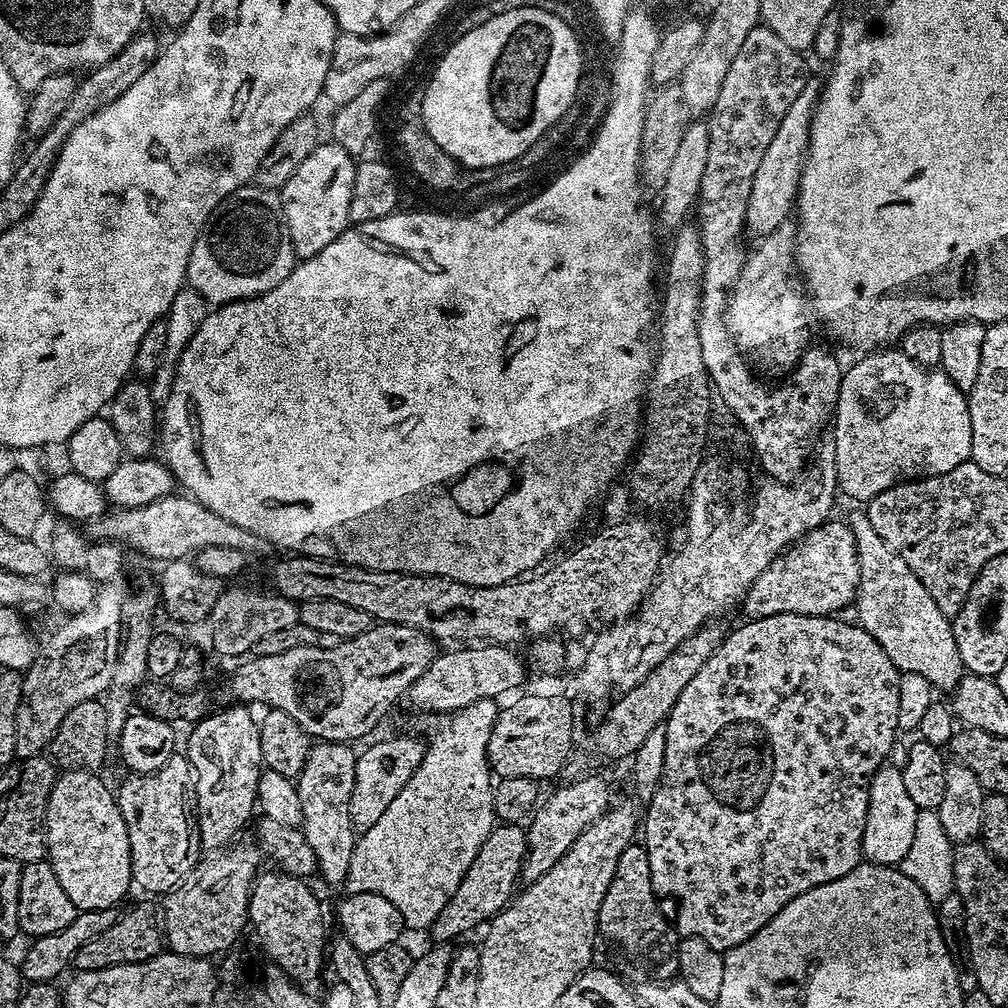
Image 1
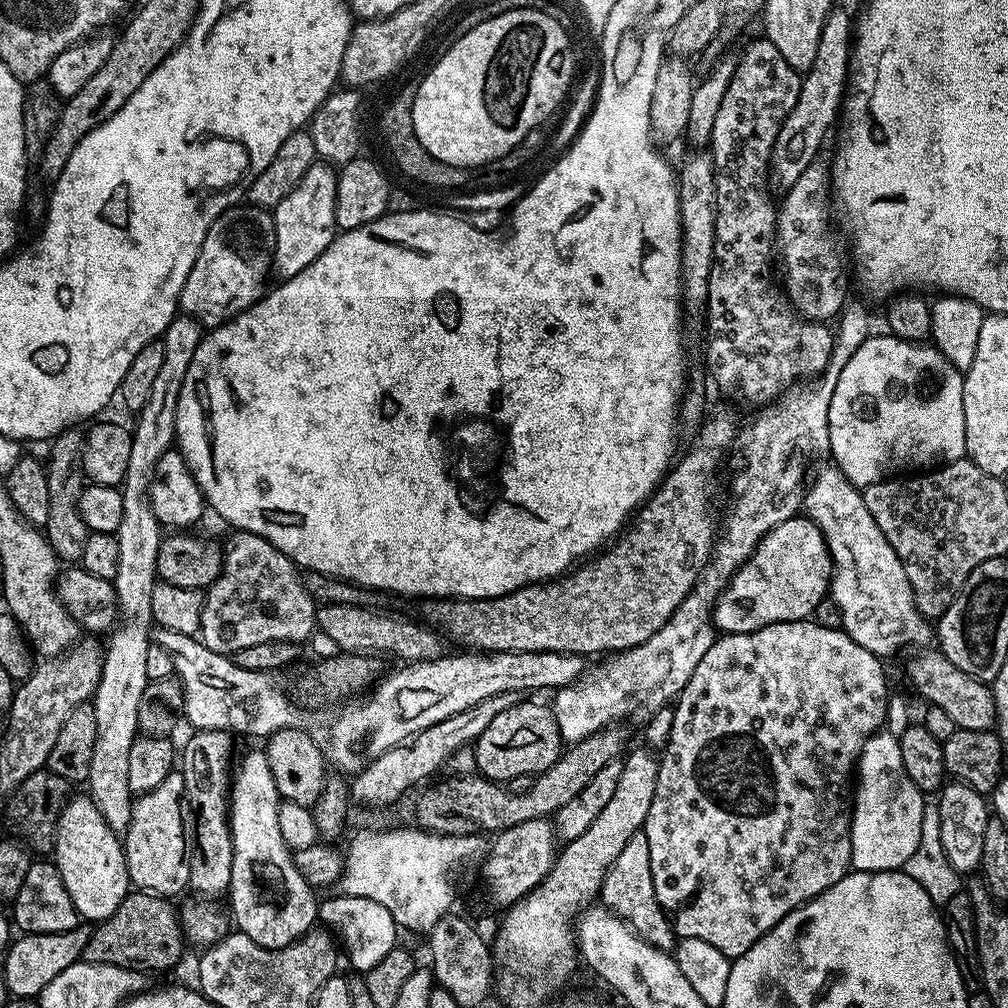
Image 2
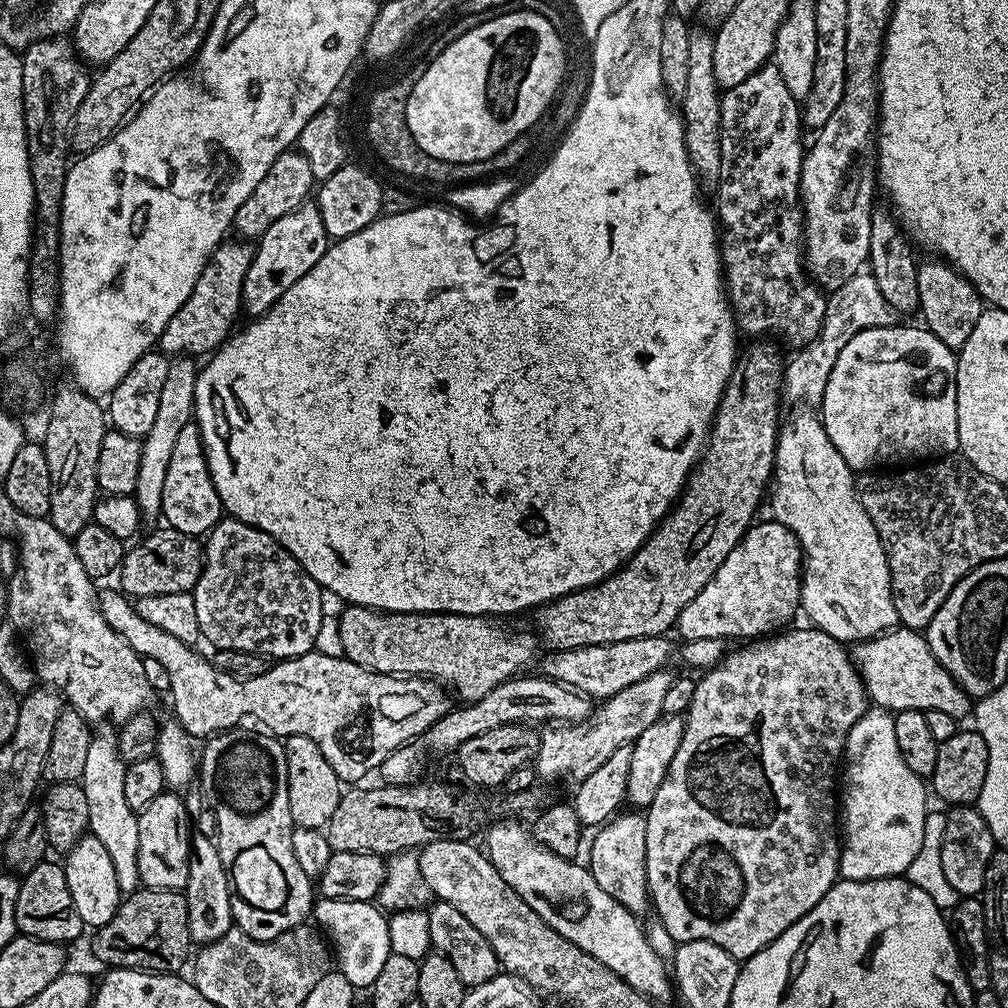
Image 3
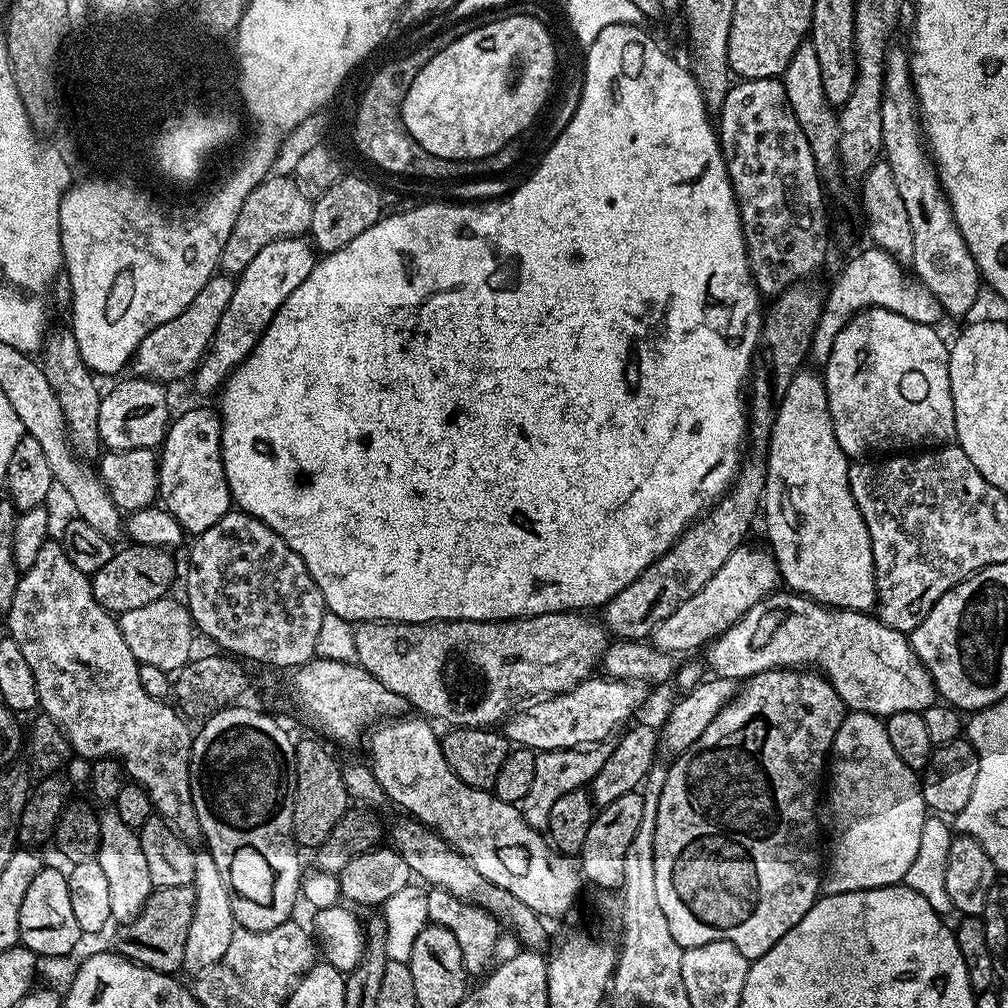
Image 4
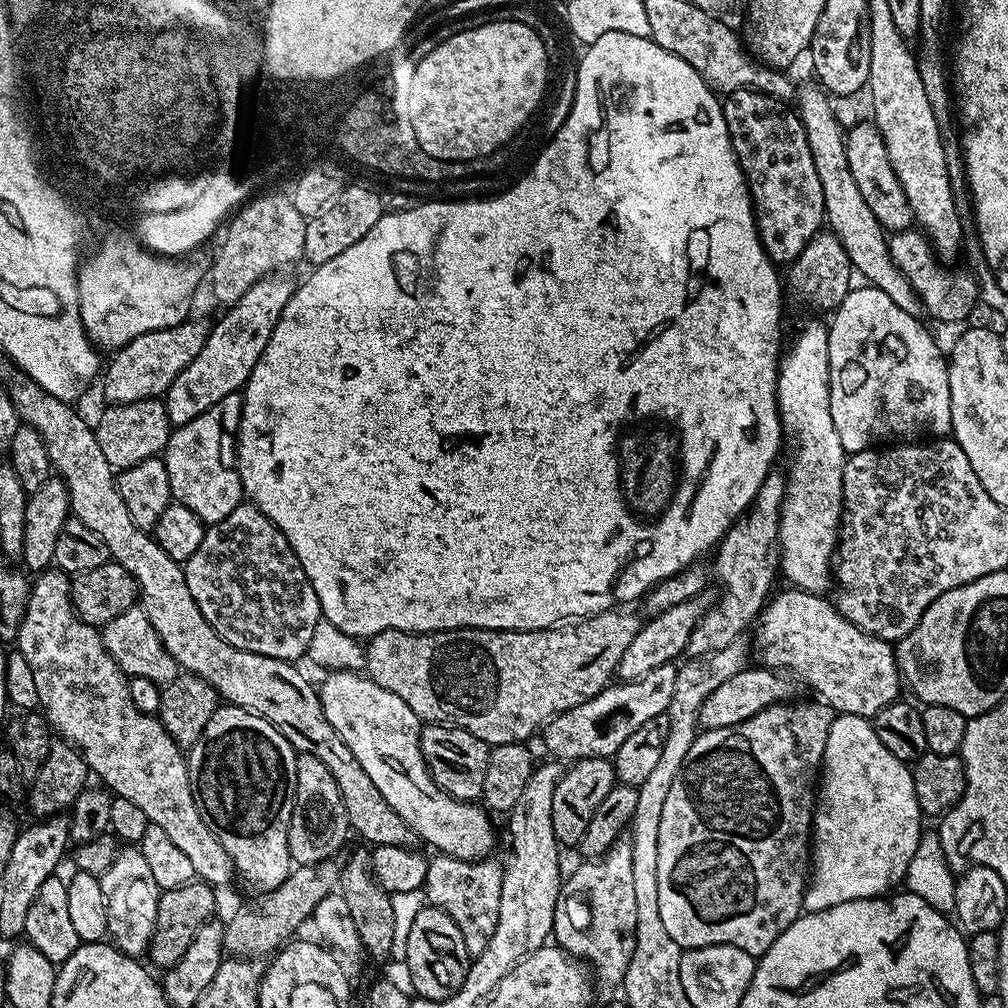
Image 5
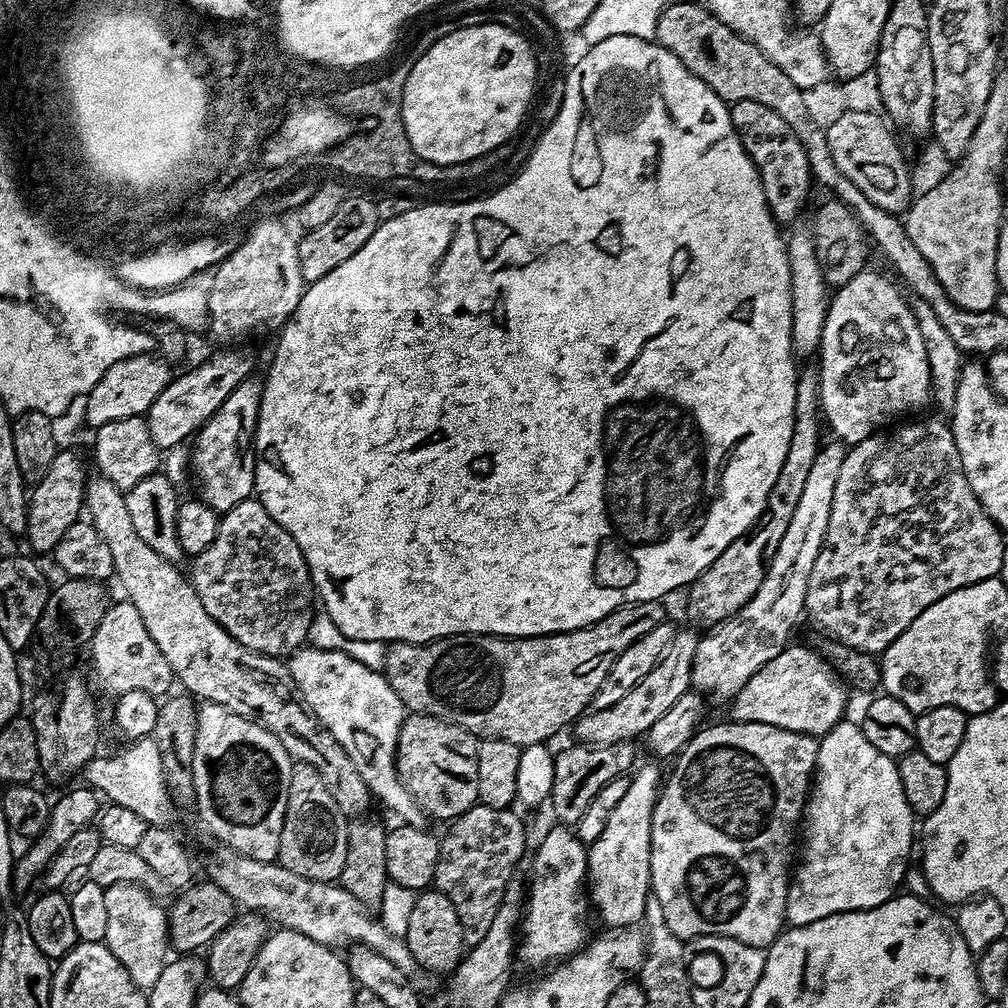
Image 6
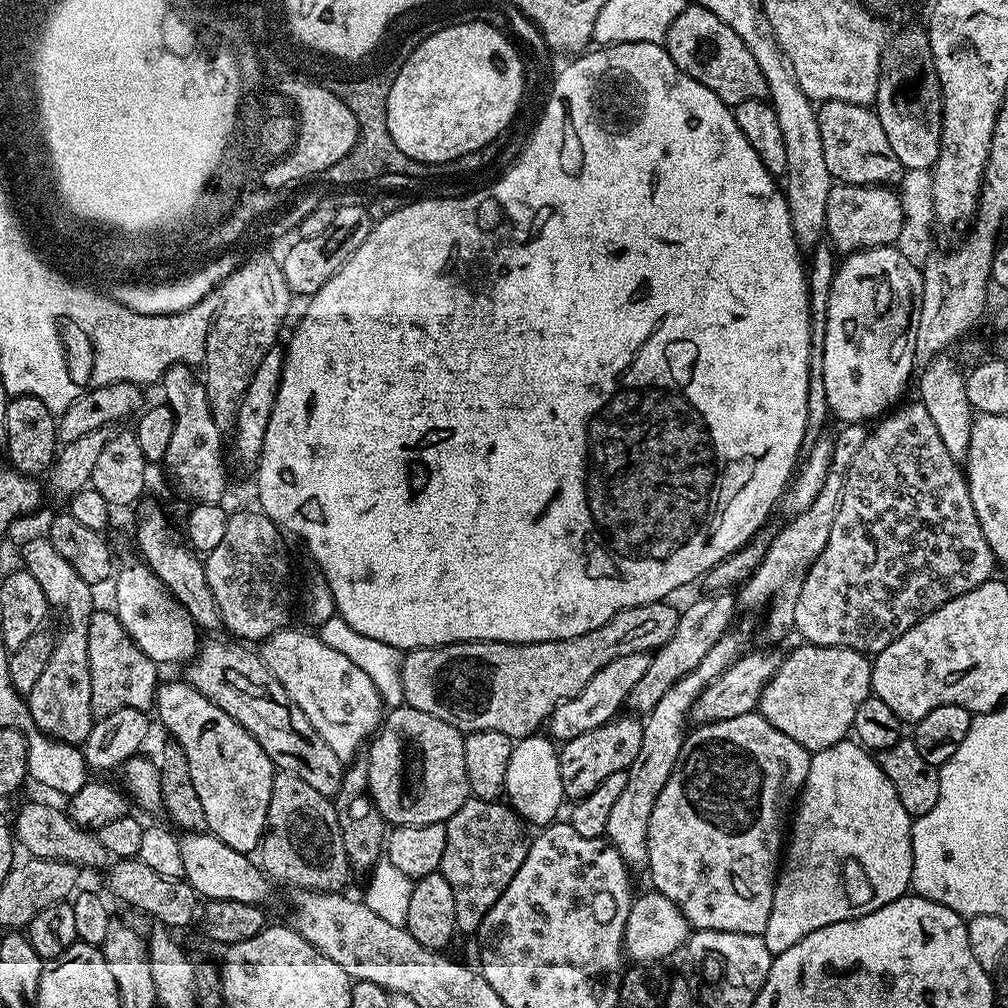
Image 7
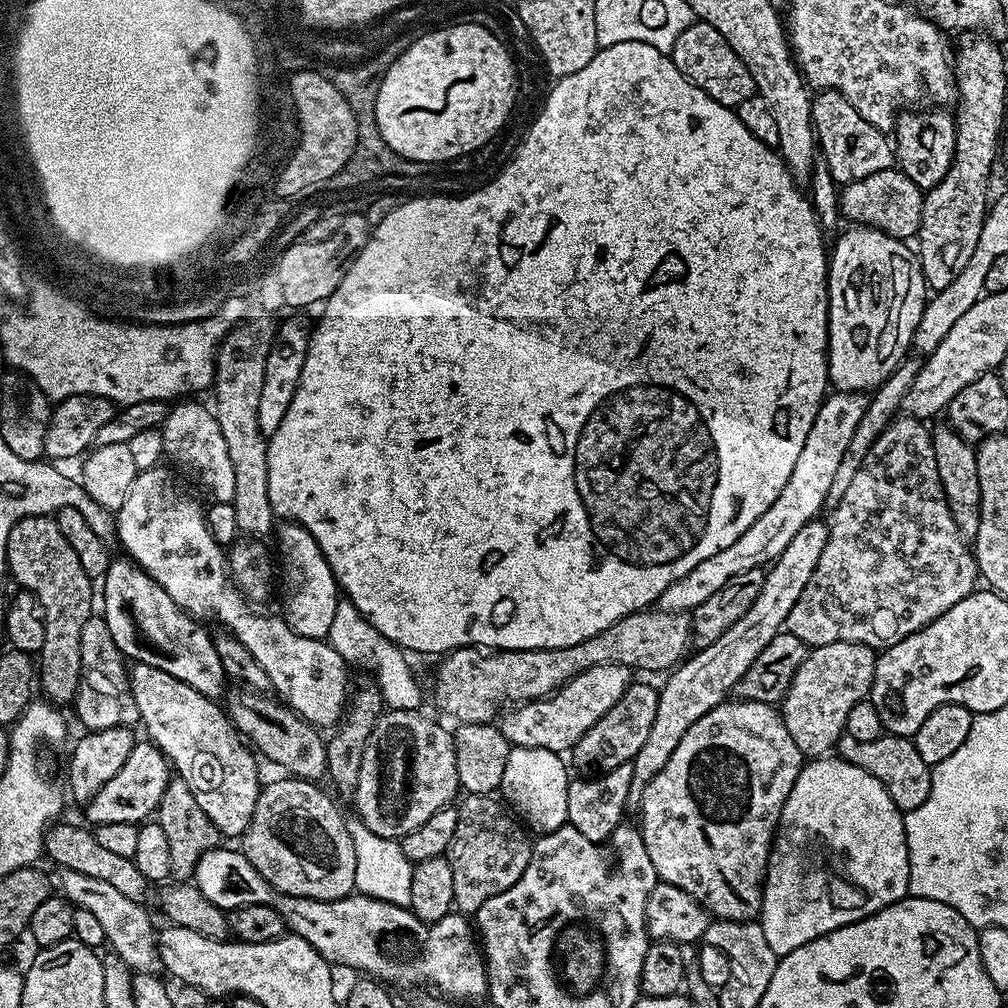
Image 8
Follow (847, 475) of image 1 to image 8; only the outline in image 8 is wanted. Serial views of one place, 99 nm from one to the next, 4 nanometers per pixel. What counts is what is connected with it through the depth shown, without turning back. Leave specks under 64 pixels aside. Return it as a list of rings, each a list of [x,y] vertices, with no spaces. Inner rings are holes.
[[[867,226],[848,227],[852,228],[846,229],[847,227],[845,227],[835,237],[835,239],[837,238],[836,245],[833,248],[831,245],[830,259],[828,262],[828,378],[831,387],[835,391],[868,394],[879,388],[884,380],[909,355],[910,349],[912,348],[912,335],[916,333],[916,327],[924,313],[924,305],[926,303],[926,295],[924,296],[924,292],[926,293],[926,285],[924,282],[924,272],[920,268],[917,253],[913,249],[911,252],[908,249],[909,245],[905,241],[894,238],[890,234],[886,234],[877,228],[869,228]]]

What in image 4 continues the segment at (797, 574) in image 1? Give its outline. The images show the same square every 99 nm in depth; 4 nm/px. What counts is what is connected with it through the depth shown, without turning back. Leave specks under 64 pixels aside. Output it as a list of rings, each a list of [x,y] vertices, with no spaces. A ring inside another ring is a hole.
[[[741,546],[722,562],[718,574],[694,594],[694,598],[686,598],[666,622],[662,622],[652,631],[650,643],[659,652],[692,652],[695,648],[703,649],[705,645],[721,636],[727,628],[734,626],[762,597],[777,591],[781,583],[780,570],[776,566],[776,558],[771,551],[760,548]]]

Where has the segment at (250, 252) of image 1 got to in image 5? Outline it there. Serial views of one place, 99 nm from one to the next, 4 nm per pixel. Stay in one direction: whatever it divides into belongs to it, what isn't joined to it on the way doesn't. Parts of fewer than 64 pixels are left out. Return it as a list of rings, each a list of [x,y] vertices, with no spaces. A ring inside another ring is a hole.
[[[181,319],[180,323],[165,326],[157,332],[147,332],[134,338],[126,347],[115,349],[112,361],[107,361],[102,372],[104,396],[109,405],[138,402],[163,397],[168,387],[198,358],[198,350],[208,337],[209,321]],[[108,368],[108,369],[107,369]]]

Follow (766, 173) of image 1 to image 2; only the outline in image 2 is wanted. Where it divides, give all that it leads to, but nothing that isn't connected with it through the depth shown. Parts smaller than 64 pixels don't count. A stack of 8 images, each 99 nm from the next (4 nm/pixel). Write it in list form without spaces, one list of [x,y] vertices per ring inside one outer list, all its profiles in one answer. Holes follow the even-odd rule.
[[[840,6],[833,7],[826,22],[822,26],[822,34],[818,38],[818,54],[814,54],[814,66],[803,73],[798,90],[798,102],[794,102],[794,110],[782,122],[778,130],[778,138],[772,147],[770,176],[781,184],[781,189],[788,189],[798,182],[804,173],[821,155],[820,147],[824,144],[824,135],[838,120],[848,86],[848,65],[852,63],[852,46],[854,43],[854,20]]]

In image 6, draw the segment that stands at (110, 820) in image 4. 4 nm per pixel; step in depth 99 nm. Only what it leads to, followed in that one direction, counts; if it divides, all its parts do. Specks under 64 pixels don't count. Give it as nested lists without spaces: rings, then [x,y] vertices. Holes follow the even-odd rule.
[[[115,884],[104,889],[106,894],[106,934],[103,943],[122,962],[126,974],[141,990],[147,990],[158,982],[166,957],[170,952],[168,942],[168,913],[157,897],[137,884]]]

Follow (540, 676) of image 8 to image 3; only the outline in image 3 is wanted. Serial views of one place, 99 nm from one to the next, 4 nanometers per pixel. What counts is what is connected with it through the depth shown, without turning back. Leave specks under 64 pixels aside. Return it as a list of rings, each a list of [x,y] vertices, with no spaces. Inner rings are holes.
[[[357,604],[347,605],[343,610],[345,612],[338,616],[338,634],[342,637],[345,660],[387,676],[431,678],[449,689],[456,688],[456,696],[460,699],[457,701],[460,702],[486,698],[490,690],[519,677],[527,669],[524,667],[532,659],[537,659],[538,640],[531,631],[511,632],[508,628],[499,628],[496,625],[499,623],[483,616],[463,616],[453,612],[381,612],[378,608],[363,608]]]

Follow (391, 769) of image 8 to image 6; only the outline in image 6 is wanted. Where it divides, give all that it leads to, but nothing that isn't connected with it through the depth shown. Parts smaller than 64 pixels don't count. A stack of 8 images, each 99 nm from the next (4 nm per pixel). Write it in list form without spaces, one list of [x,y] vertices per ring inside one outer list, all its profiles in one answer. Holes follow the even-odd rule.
[[[405,715],[396,762],[399,779],[429,817],[451,822],[478,803],[478,740],[462,726],[437,716]]]

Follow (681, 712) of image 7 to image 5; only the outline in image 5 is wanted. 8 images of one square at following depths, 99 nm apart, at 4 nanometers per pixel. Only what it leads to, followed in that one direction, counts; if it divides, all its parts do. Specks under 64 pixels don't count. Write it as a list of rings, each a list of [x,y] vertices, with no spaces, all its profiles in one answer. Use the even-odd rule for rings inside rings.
[[[615,840],[600,856],[585,859],[560,885],[554,906],[552,936],[555,943],[590,969],[594,992],[607,1002],[617,995],[626,978],[638,926],[638,905],[634,898],[632,841]]]

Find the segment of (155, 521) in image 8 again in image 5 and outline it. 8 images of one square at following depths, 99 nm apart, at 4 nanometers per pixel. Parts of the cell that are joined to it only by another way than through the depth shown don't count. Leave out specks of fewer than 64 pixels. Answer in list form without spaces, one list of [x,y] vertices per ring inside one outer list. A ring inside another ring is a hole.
[[[328,672],[325,680],[318,684],[320,700],[324,703],[324,713],[334,726],[336,733],[350,746],[350,754],[358,758],[362,770],[370,774],[370,782],[378,786],[378,794],[390,802],[390,806],[410,827],[416,831],[421,841],[425,840],[437,853],[453,856],[459,860],[483,860],[493,855],[492,847],[496,844],[496,832],[492,829],[493,817],[479,803],[457,800],[449,792],[445,792],[428,773],[428,764],[420,749],[420,730],[422,722],[398,698],[398,694],[390,694],[390,690],[382,690],[367,675],[360,672]]]

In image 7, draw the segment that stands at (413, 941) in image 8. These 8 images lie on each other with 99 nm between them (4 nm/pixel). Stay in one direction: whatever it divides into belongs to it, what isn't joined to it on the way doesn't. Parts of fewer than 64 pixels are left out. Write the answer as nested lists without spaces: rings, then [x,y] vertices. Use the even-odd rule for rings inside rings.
[[[205,830],[185,832],[180,836],[182,850],[183,879],[194,889],[197,897],[209,900],[229,900],[263,905],[268,896],[269,877],[251,855],[226,846],[218,837]]]

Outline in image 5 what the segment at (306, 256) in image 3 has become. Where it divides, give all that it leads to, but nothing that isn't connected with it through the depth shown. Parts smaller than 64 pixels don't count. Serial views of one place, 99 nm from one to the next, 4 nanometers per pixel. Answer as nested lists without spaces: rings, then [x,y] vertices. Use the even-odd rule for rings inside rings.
[[[269,274],[262,277],[238,302],[227,305],[224,317],[208,329],[208,337],[198,350],[198,358],[174,378],[162,399],[166,406],[168,420],[173,424],[185,424],[190,418],[198,418],[214,402],[222,402],[226,394],[234,394],[243,389],[250,378],[254,366],[258,366],[258,358],[266,350],[270,342],[270,334],[274,334],[274,326],[278,326],[278,318],[282,310],[286,310],[286,302],[290,302],[294,284],[284,277],[284,274]]]

